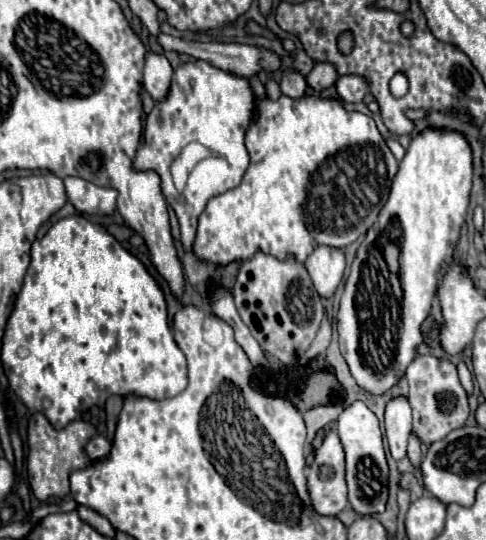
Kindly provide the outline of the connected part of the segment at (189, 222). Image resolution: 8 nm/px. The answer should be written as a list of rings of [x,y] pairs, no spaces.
[[[195,60],[185,62],[175,70],[173,84],[167,100],[157,102],[145,122],[143,142],[135,156],[135,170],[155,170],[161,176],[161,190],[165,200],[177,214],[181,226],[181,240],[185,242],[185,252],[191,252],[197,232],[197,218],[207,202],[183,202],[171,178],[171,164],[189,142],[197,140],[211,148],[215,154],[223,156],[229,166],[247,170],[249,154],[245,148],[245,132],[251,124],[253,112],[253,90],[247,78],[235,76],[231,72],[219,70],[209,62]]]

